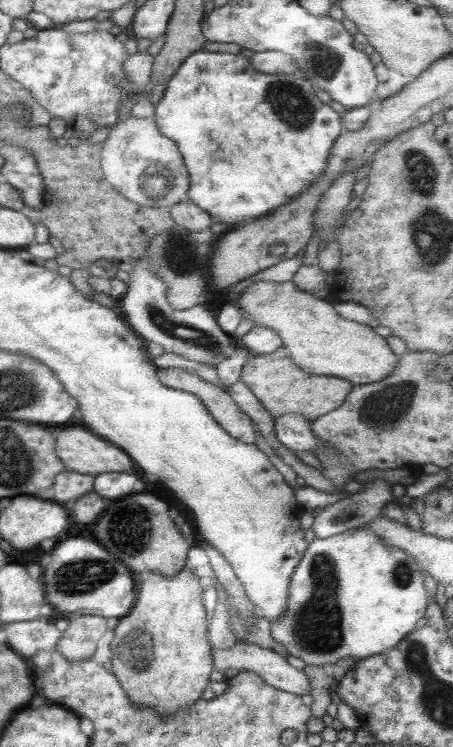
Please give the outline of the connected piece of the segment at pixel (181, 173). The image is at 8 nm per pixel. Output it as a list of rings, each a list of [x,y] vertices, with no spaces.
[[[130,115],[113,124],[101,143],[99,166],[109,186],[125,200],[139,206],[168,209],[187,200],[188,172],[175,142],[161,135],[153,116],[137,118]]]

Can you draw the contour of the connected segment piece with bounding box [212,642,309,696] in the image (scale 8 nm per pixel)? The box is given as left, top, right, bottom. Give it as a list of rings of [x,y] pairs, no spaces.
[[[235,642],[225,650],[212,650],[212,659],[215,670],[223,673],[229,668],[235,668],[238,672],[247,671],[259,676],[259,678],[271,688],[301,696],[301,694],[309,693],[309,681],[303,671],[293,668],[285,658],[277,654],[275,650],[269,648],[259,648],[255,644],[247,644],[247,642]]]

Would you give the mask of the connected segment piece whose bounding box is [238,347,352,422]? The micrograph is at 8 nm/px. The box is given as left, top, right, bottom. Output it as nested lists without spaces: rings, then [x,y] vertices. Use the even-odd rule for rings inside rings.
[[[282,347],[269,354],[253,354],[251,360],[244,362],[238,380],[255,395],[271,418],[297,414],[309,422],[338,408],[352,387],[347,380],[334,376],[319,376],[303,372],[289,359],[287,351]]]

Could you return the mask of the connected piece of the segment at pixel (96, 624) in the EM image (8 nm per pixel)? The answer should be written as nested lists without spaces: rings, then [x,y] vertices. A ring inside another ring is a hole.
[[[78,616],[69,620],[71,622],[59,636],[54,650],[68,661],[91,658],[97,640],[106,631],[105,619],[99,616]]]

